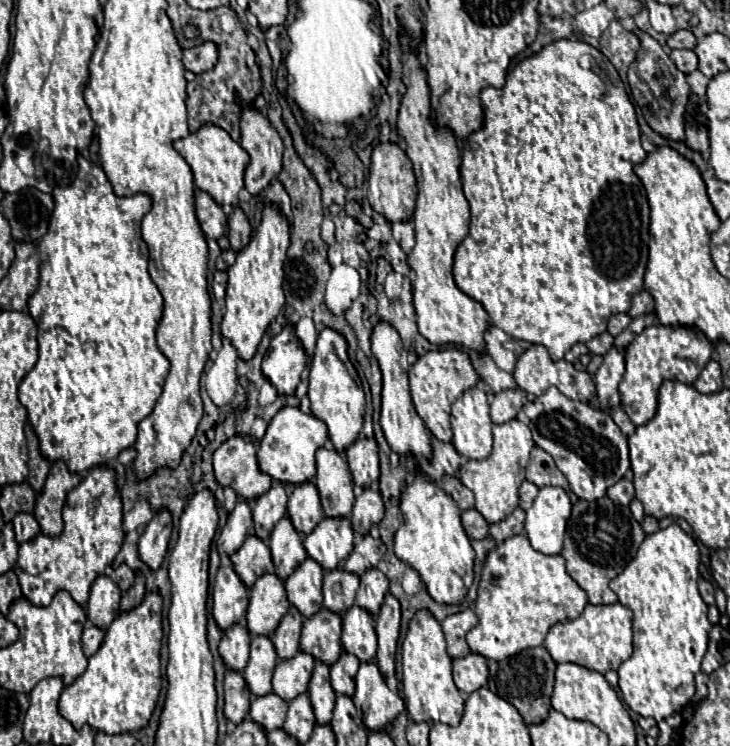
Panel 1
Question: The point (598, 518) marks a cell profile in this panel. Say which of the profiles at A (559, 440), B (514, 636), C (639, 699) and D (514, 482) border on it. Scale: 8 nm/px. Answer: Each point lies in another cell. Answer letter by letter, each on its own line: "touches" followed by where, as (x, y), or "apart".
A: touches (591, 500)
B: touches (573, 578)
C: touches (623, 569)
D: apart

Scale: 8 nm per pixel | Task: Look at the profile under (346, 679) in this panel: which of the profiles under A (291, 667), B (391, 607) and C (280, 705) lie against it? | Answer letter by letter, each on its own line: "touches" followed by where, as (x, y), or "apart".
A: apart
B: apart
C: apart

